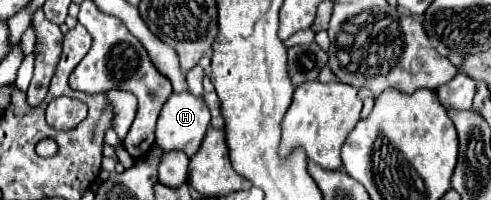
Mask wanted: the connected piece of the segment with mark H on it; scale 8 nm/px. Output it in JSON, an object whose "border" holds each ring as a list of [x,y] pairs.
{"border":[[[190,90],[172,92],[158,118],[156,144],[164,152],[184,150],[192,156],[198,150],[208,124],[210,110],[200,96],[194,96]]]}

